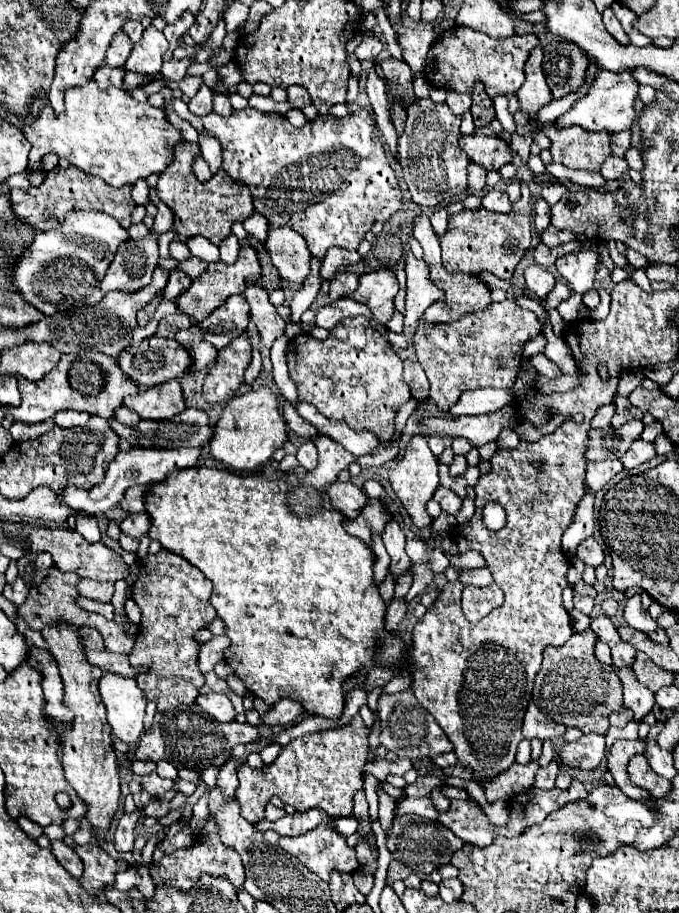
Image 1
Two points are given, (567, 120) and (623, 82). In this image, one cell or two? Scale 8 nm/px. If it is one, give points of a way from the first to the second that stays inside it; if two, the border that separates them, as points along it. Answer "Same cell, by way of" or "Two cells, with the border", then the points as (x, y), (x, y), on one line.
Same cell, by way of (597, 99)

